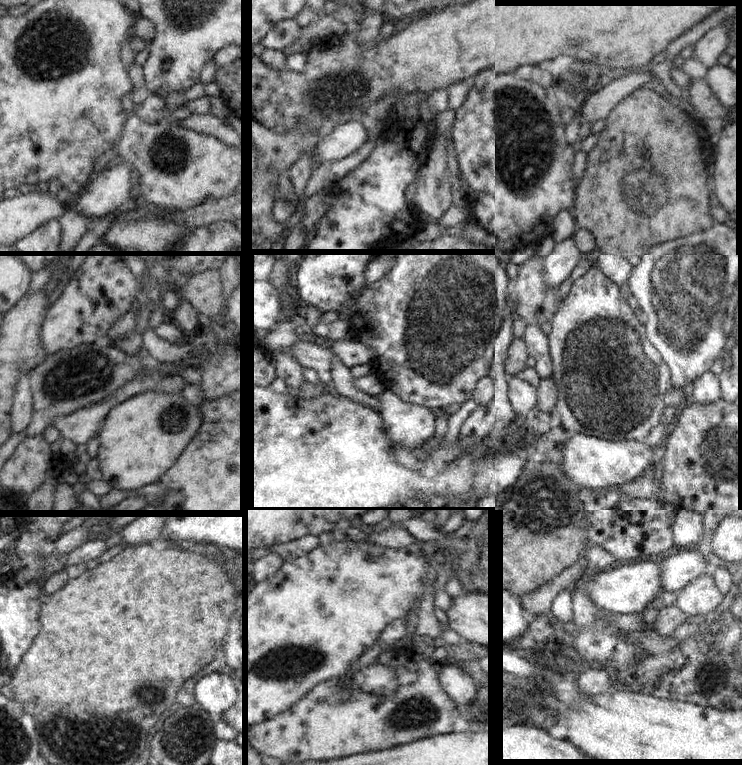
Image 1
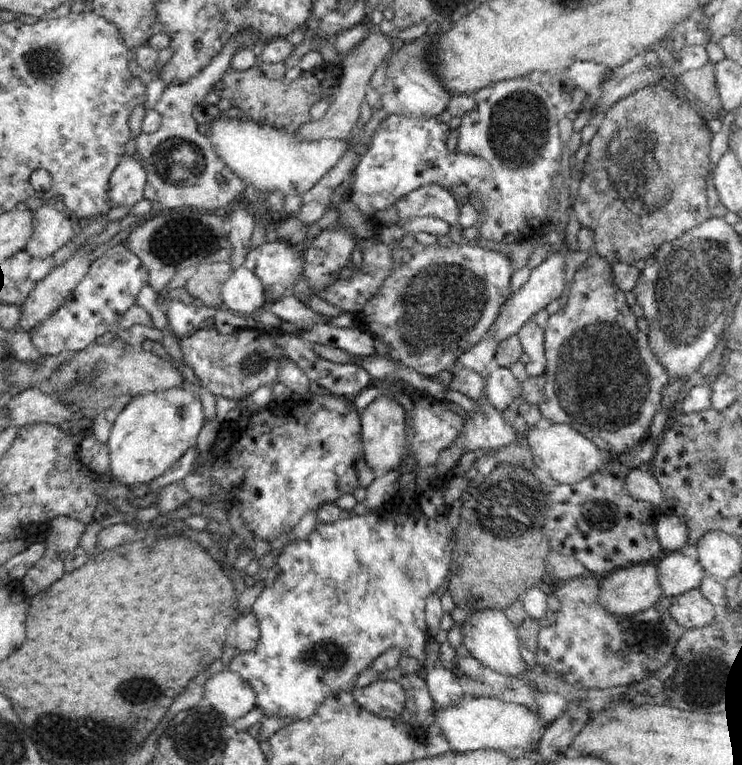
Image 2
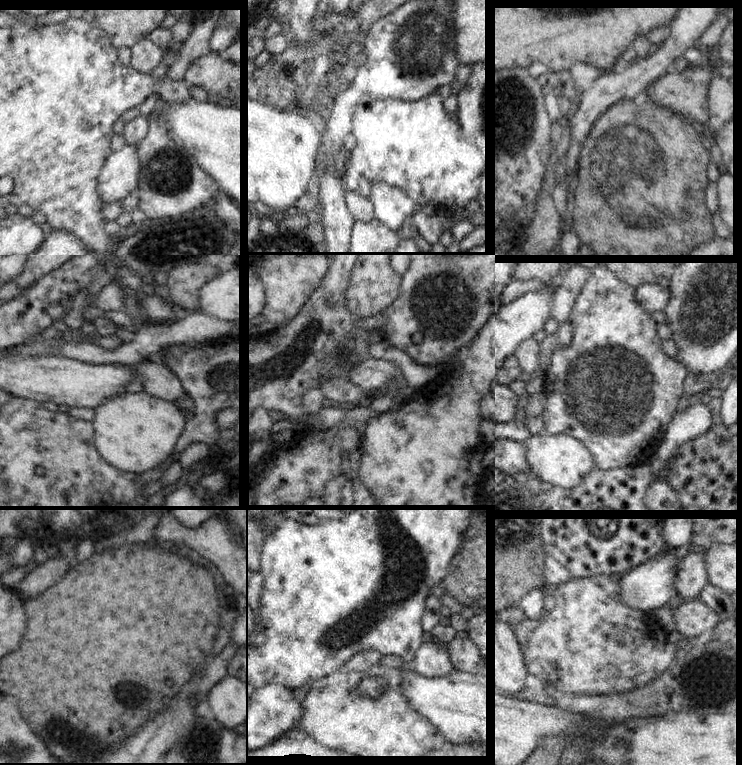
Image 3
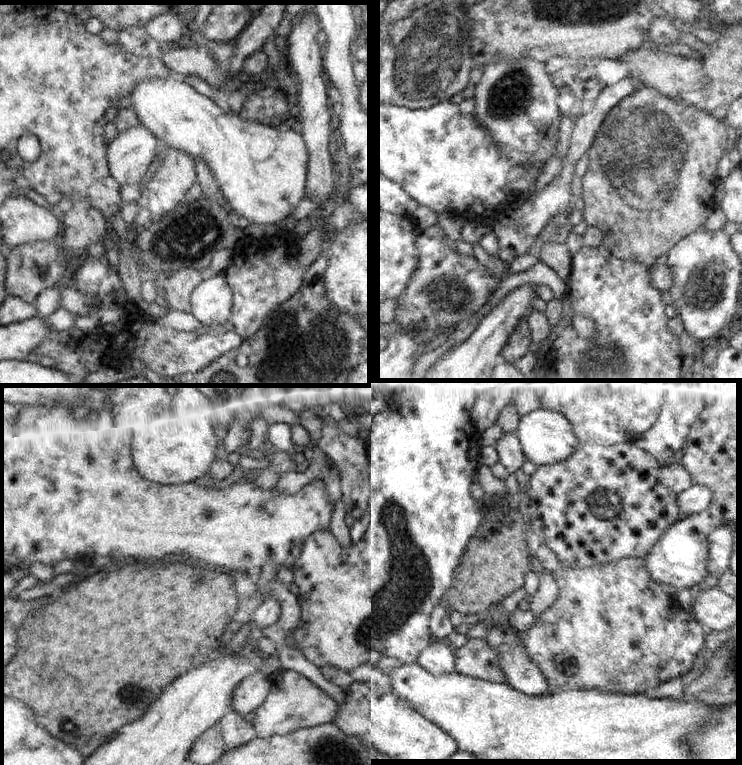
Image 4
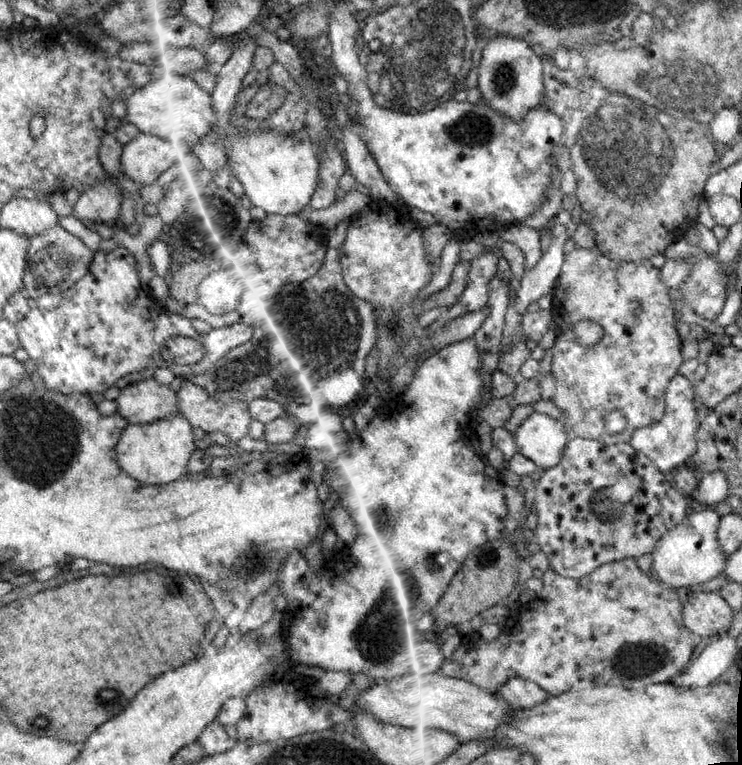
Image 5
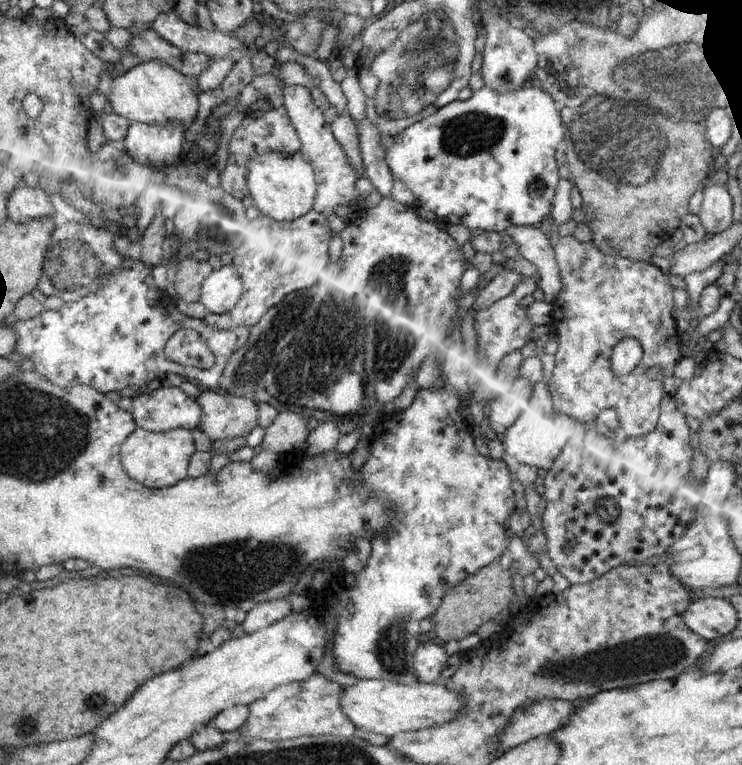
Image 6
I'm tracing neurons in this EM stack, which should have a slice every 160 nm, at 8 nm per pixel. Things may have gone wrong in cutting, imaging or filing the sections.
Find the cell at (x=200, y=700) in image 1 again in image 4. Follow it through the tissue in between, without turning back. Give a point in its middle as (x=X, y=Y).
(x=250, y=694)

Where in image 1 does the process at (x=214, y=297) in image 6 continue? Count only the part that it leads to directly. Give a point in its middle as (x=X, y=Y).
(x=260, y=303)

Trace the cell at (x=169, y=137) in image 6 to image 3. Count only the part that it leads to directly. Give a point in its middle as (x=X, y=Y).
(x=121, y=171)

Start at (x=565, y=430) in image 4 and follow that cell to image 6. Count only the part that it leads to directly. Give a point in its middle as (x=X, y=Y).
(x=537, y=439)

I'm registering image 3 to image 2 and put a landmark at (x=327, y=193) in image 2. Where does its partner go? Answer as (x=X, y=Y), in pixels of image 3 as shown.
(x=320, y=188)

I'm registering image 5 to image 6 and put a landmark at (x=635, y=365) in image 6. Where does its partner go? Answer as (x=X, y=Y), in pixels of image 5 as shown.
(x=637, y=362)

